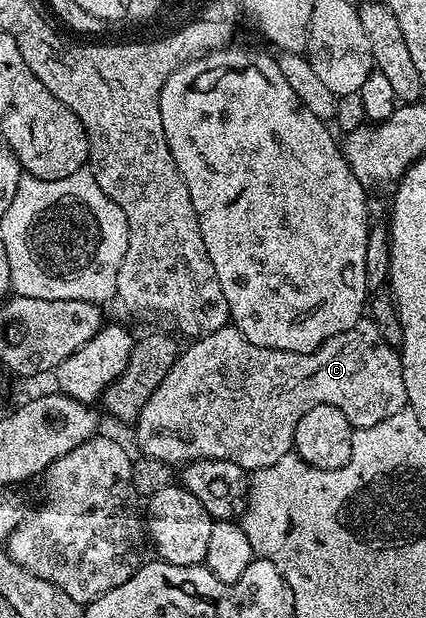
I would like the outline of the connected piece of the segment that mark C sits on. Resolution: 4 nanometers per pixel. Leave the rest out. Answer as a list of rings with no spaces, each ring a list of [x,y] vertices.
[[[372,319],[357,321],[355,327],[343,331],[331,339],[327,339],[314,353],[292,353],[291,351],[259,347],[247,340],[237,330],[236,325],[232,323],[224,325],[219,331],[209,333],[205,337],[198,337],[192,343],[186,345],[189,346],[182,353],[180,350],[179,356],[173,362],[171,371],[167,371],[163,383],[159,383],[159,387],[153,392],[151,399],[147,399],[147,403],[141,408],[141,414],[137,416],[135,422],[137,445],[141,448],[142,455],[150,457],[153,461],[162,461],[165,465],[181,467],[193,461],[230,460],[231,463],[238,464],[243,469],[256,471],[279,463],[279,459],[283,459],[283,455],[290,453],[293,448],[295,427],[299,427],[299,419],[303,419],[303,415],[307,415],[307,411],[311,411],[311,407],[319,407],[320,405],[339,407],[339,411],[343,411],[343,415],[347,415],[347,419],[353,424],[354,430],[360,431],[375,427],[375,423],[383,423],[383,419],[393,417],[395,411],[404,409],[407,405],[407,387],[403,387],[403,367],[401,366],[400,352],[387,343],[387,339],[379,331],[379,327],[375,325]]]

